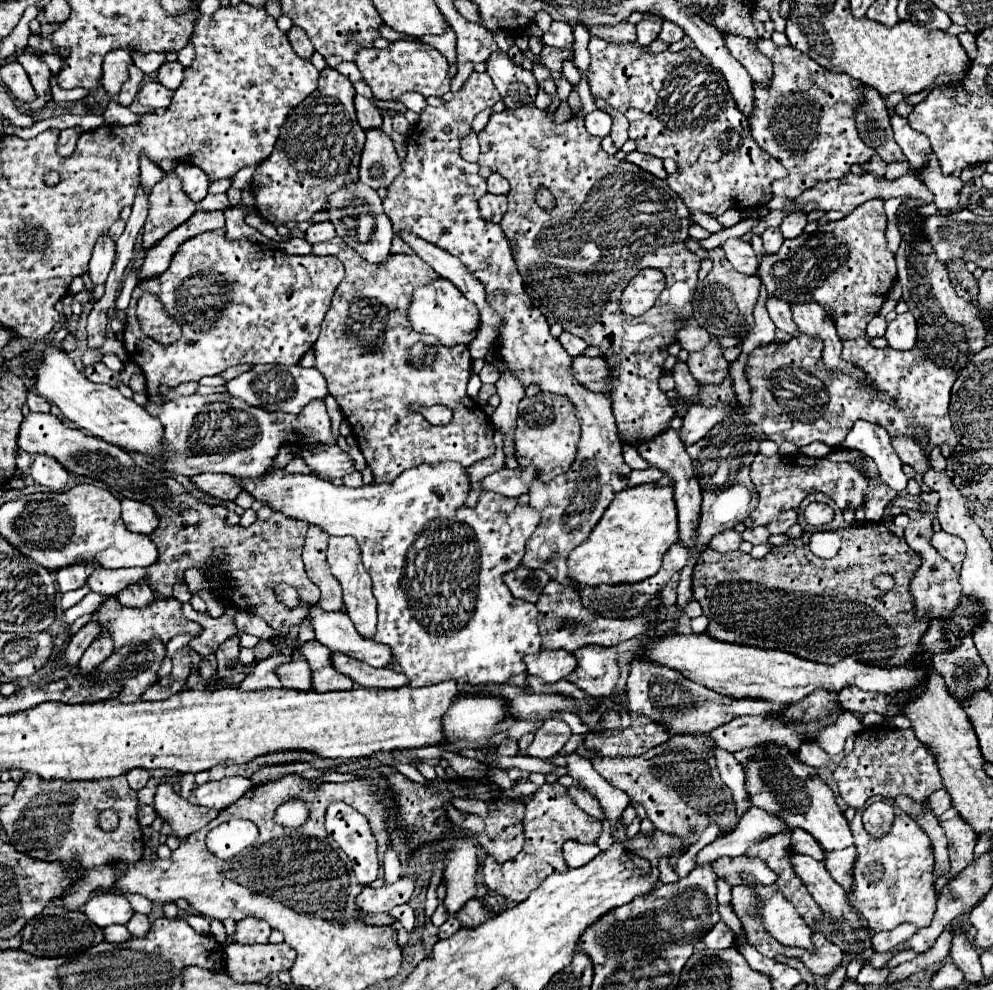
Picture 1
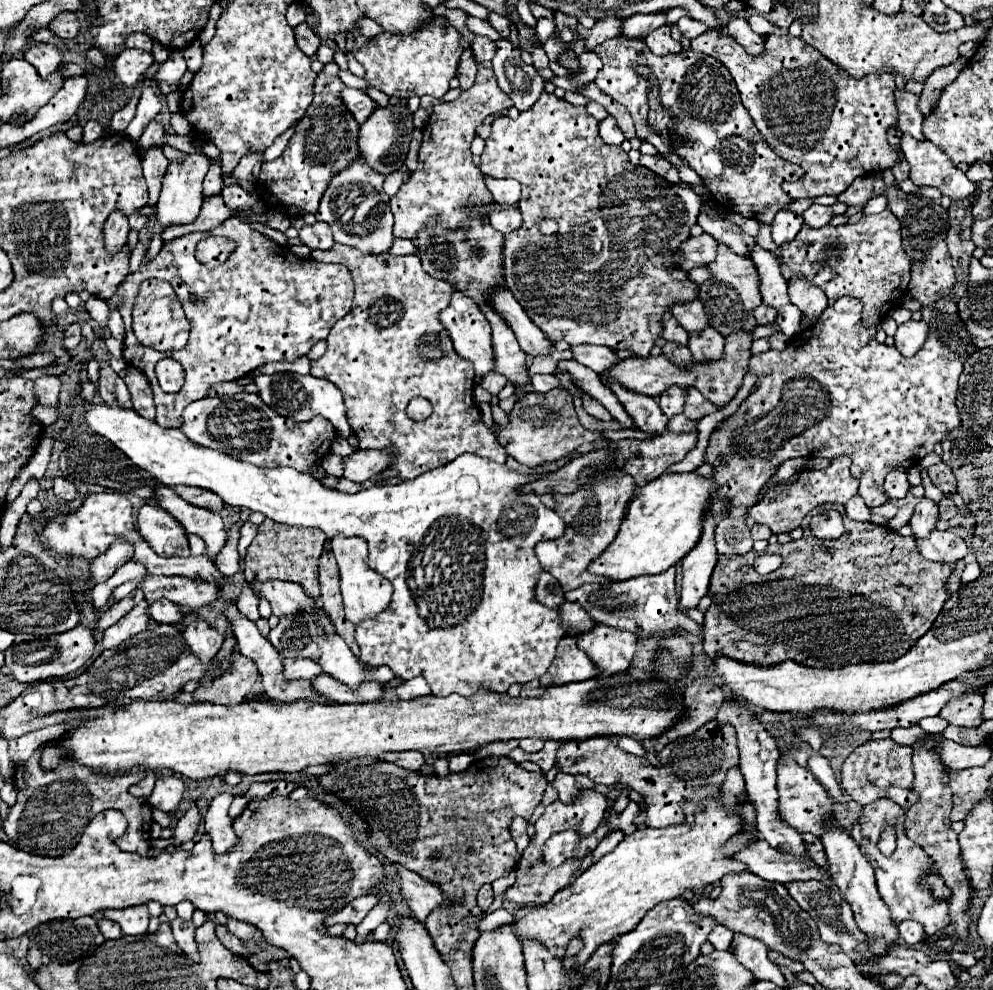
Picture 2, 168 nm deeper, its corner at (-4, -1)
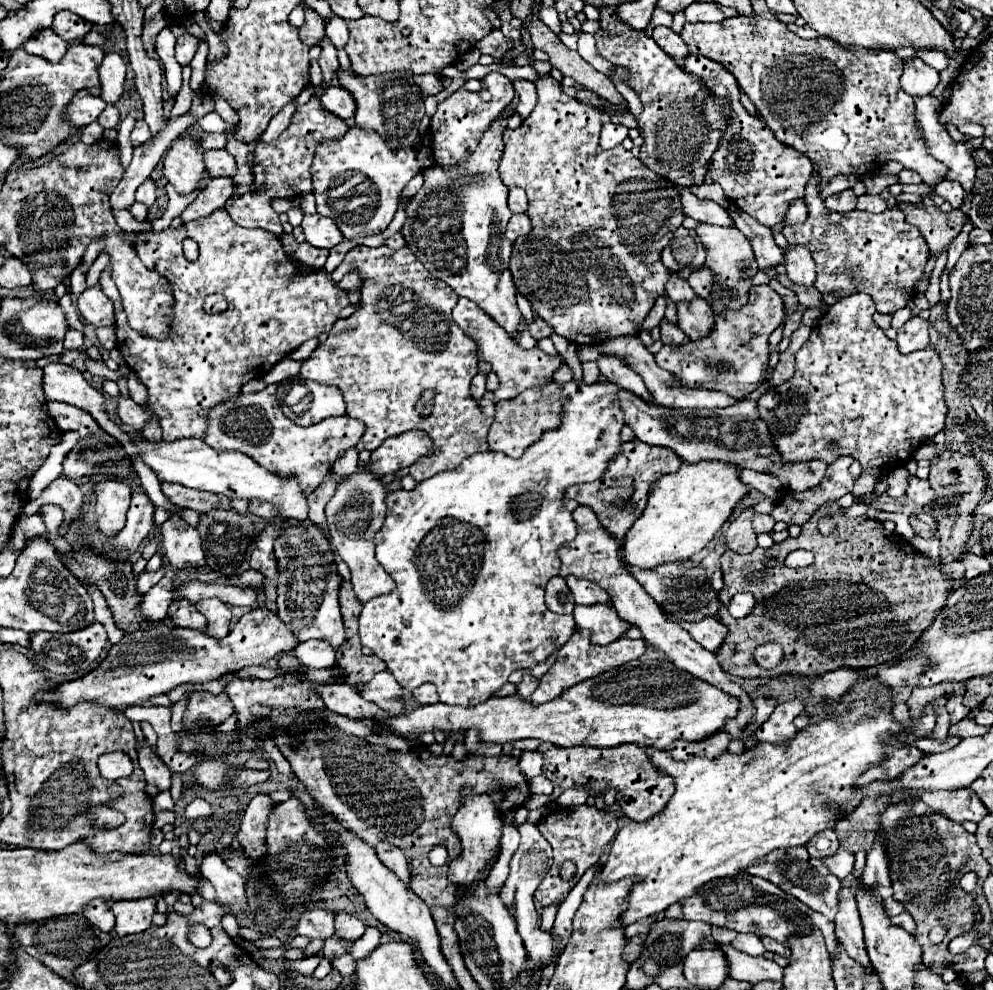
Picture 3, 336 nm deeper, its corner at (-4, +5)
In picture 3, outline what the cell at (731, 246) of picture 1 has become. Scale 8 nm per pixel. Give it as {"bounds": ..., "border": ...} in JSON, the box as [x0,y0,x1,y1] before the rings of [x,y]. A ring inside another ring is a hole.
{"bounds":[678,188,732,226],"border":[[[680,188],[678,192],[680,192],[680,200],[682,200],[682,210],[686,216],[694,218],[696,222],[706,222],[706,224],[716,224],[716,226],[732,226],[732,218],[716,202],[700,200],[688,188]]]}

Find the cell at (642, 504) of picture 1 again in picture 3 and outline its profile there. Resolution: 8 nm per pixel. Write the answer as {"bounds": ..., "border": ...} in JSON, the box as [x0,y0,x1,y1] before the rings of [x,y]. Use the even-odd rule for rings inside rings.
{"bounds":[622,462,748,568],"border":[[[696,462],[682,464],[676,474],[658,478],[648,496],[644,514],[632,524],[622,548],[630,566],[654,568],[672,560],[686,560],[710,544],[732,510],[748,494],[748,486],[740,480],[738,468],[728,462]]]}

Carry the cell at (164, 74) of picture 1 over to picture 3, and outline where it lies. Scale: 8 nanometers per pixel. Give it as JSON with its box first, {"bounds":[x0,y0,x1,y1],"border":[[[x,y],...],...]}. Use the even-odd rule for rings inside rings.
{"bounds":[176,32,198,66],"border":[[[186,32],[186,34],[182,34],[182,36],[176,38],[176,60],[182,66],[190,64],[190,60],[196,54],[196,50],[198,50],[198,38],[194,38],[192,34]]]}

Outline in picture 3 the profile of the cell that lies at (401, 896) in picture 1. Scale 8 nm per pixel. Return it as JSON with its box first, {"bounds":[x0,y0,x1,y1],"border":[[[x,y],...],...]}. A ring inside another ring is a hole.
{"bounds":[290,908,334,940],"border":[[[314,908],[306,914],[300,916],[296,926],[290,930],[290,940],[296,936],[306,936],[306,938],[330,938],[334,934],[334,912],[326,912],[320,908]]]}

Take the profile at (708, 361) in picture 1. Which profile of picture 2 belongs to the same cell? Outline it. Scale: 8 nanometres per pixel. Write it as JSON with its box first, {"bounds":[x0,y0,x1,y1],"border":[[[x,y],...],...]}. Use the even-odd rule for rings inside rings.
{"bounds":[688,326,724,362],"border":[[[710,326],[700,334],[690,334],[688,348],[696,362],[710,362],[724,358],[724,336]]]}

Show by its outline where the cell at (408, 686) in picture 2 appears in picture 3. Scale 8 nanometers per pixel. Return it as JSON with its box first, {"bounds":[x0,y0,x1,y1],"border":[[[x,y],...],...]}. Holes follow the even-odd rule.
{"bounds":[414,684,438,704],"border":[[[422,684],[420,688],[414,690],[414,700],[418,704],[438,704],[438,694],[436,694],[436,686],[432,684]]]}

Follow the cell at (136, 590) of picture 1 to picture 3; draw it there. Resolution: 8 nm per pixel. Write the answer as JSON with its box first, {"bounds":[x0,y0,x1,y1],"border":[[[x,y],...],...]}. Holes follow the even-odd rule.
{"bounds":[168,600,208,632],"border":[[[174,600],[172,608],[168,610],[168,618],[174,622],[174,626],[180,626],[180,628],[206,632],[206,626],[208,626],[208,620],[188,600]]]}

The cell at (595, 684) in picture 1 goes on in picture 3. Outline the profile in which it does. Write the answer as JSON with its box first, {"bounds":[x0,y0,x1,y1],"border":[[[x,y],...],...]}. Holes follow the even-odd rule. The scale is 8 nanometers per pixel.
{"bounds":[574,604,630,644],"border":[[[590,604],[590,606],[576,606],[574,620],[578,628],[588,628],[592,632],[594,644],[610,644],[626,634],[630,628],[624,620],[618,618],[614,606],[608,604]]]}

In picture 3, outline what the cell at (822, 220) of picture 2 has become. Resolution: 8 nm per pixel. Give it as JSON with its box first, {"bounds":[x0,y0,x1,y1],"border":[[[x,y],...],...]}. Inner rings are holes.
{"bounds":[826,188,856,212],"border":[[[848,188],[840,194],[834,194],[834,196],[828,196],[826,198],[826,206],[834,212],[848,212],[848,210],[854,210],[856,208],[856,194]]]}

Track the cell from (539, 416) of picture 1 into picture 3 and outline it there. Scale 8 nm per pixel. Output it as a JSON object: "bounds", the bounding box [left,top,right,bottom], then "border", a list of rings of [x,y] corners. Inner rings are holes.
{"bounds":[488,382,560,458],"border":[[[556,382],[546,384],[544,388],[530,388],[528,392],[522,392],[516,400],[500,400],[496,404],[494,424],[488,434],[488,450],[520,458],[530,444],[540,440],[544,430],[552,430],[560,424],[560,412],[560,386]]]}

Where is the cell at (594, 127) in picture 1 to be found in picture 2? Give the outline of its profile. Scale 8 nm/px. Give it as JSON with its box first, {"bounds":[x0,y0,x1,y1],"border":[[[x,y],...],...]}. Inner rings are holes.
{"bounds":[600,116,624,144],"border":[[[606,116],[604,120],[600,120],[600,136],[606,144],[622,144],[622,140],[624,140],[624,136],[612,116]]]}

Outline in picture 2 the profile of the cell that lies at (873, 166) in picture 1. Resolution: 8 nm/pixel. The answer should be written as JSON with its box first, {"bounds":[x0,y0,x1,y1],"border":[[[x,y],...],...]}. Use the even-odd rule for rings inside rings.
{"bounds":[882,170,976,358],"border":[[[884,170],[882,172],[884,184],[886,184],[886,198],[888,198],[888,208],[892,214],[900,220],[902,226],[902,246],[912,258],[912,272],[910,272],[910,284],[908,292],[914,300],[922,304],[922,320],[928,324],[928,328],[936,328],[938,340],[956,356],[968,358],[972,350],[976,348],[972,344],[972,336],[968,334],[968,328],[958,316],[958,304],[952,298],[954,296],[954,268],[952,260],[946,248],[946,232],[948,232],[948,214],[940,204],[928,204],[924,198],[910,198],[902,190],[894,186],[892,172]]]}

